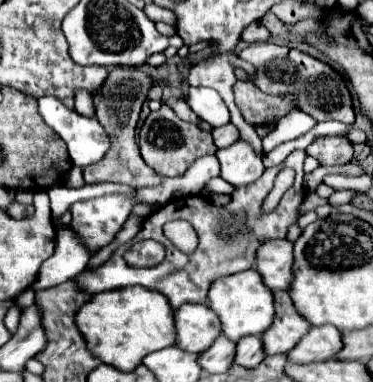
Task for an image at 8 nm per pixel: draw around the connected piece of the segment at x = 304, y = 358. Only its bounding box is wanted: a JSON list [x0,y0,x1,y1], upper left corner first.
[288,326,342,364]

